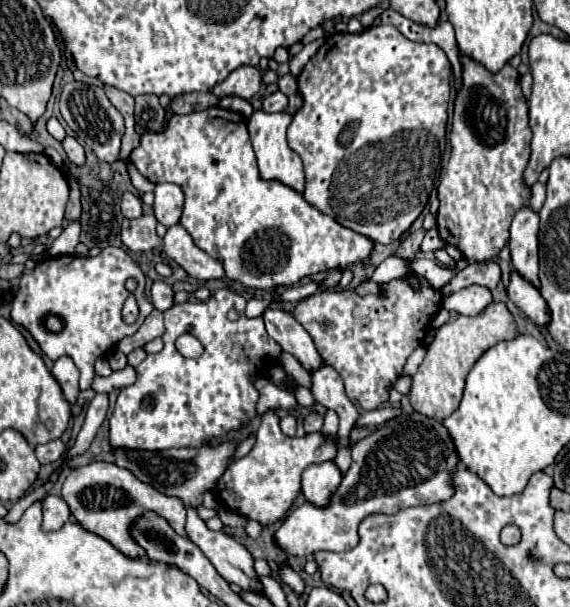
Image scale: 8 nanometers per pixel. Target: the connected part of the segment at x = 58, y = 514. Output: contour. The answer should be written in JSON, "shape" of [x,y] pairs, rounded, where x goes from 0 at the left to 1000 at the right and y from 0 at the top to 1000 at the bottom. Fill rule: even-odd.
{"shape":[[[79,817],[75,824],[75,873],[104,873],[118,857],[121,857],[125,843],[121,834],[114,830],[114,824],[107,824],[107,817]]]}

